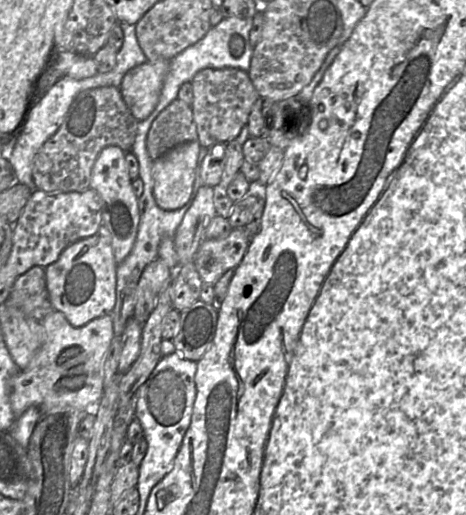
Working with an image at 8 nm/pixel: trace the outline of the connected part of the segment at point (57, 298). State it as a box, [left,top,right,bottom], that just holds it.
[44,224,117,327]

